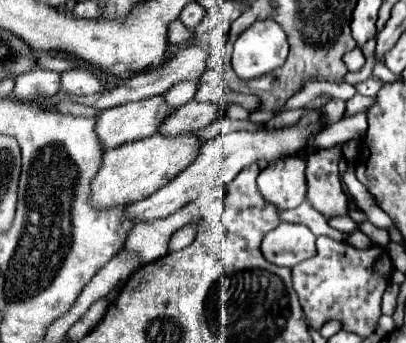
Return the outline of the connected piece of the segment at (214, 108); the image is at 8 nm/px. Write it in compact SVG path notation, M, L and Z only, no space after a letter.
M190 100L188 104L180 106L164 120L164 124L160 126L160 132L166 136L186 134L192 130L206 128L220 116L222 116L222 108L218 104L202 104L202 102Z

